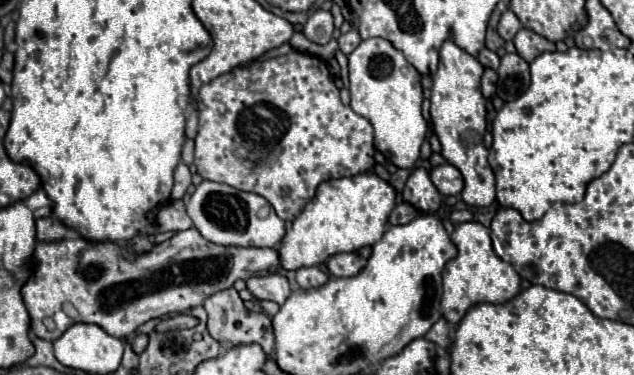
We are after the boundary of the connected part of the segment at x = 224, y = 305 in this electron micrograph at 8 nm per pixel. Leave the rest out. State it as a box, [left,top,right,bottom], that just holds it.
[204,287,274,355]

